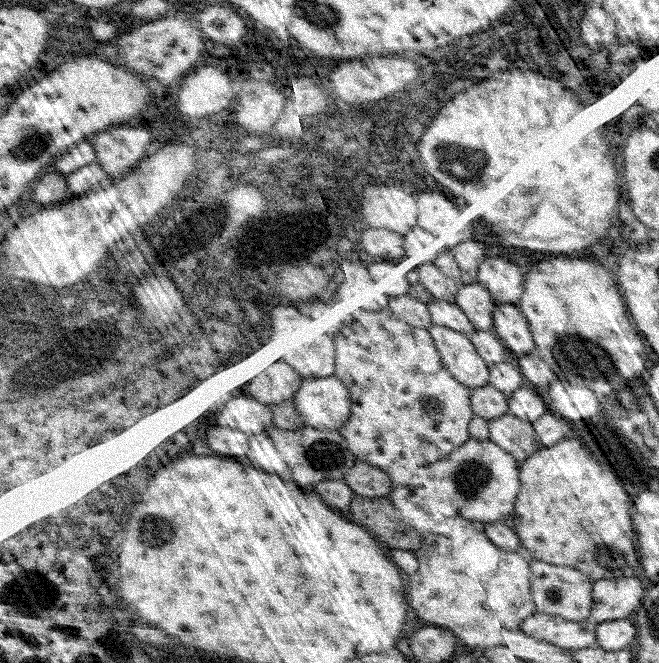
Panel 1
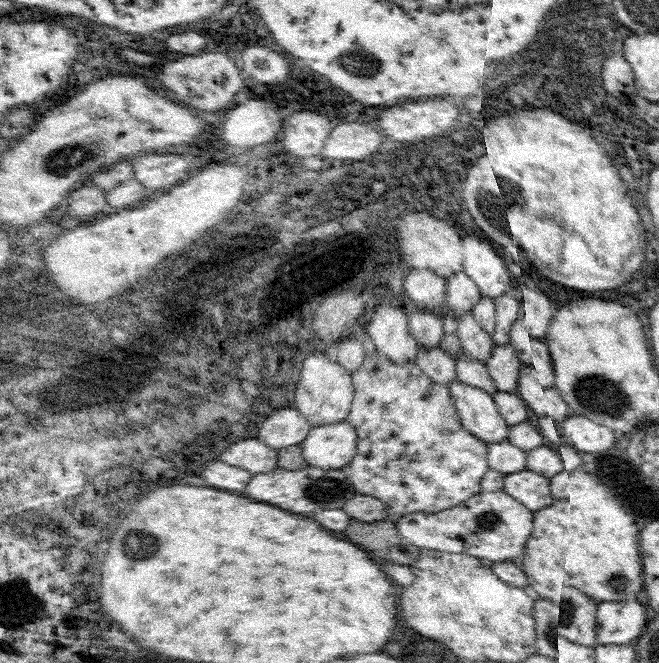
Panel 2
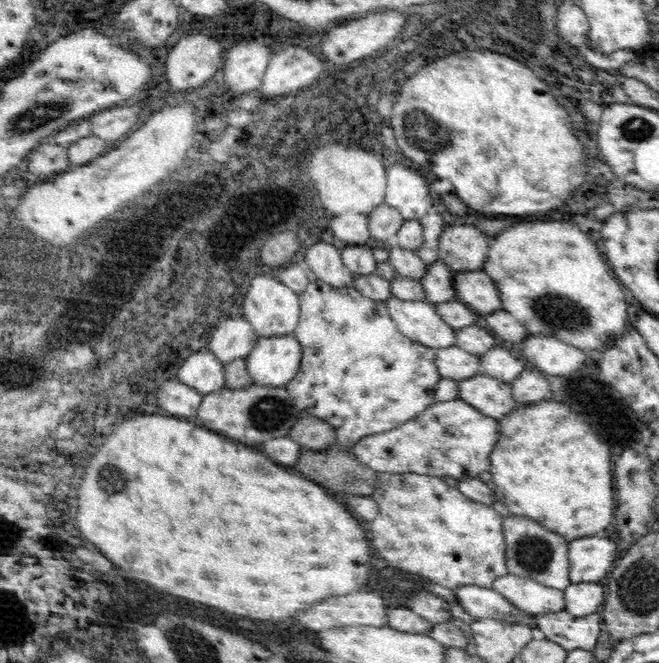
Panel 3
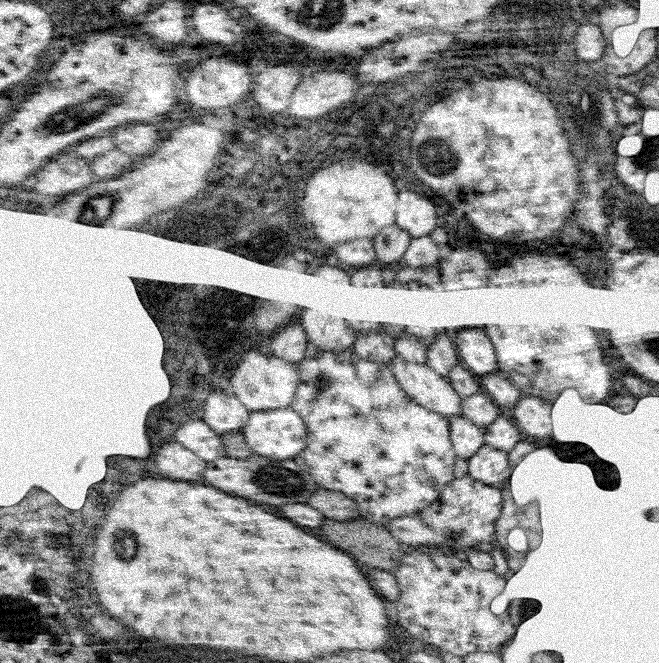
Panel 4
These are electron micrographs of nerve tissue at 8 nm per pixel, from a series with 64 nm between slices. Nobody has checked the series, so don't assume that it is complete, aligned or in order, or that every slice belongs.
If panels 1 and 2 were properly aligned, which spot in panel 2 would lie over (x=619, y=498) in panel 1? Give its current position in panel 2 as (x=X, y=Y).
(x=631, y=528)

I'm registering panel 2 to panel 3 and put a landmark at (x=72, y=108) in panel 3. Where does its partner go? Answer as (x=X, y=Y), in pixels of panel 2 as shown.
(x=120, y=146)

